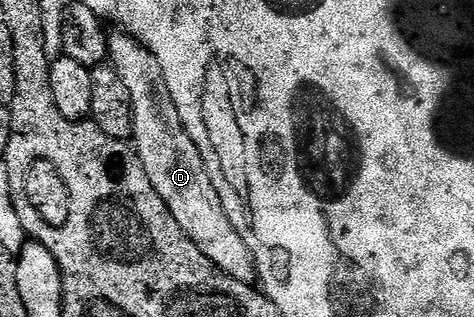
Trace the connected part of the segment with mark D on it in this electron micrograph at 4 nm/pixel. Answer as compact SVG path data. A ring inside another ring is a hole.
M123 30L113 31L109 35L108 54L110 66L118 78L126 82L126 90L130 90L131 143L146 170L146 178L150 178L150 186L158 190L158 198L166 202L170 214L174 214L174 222L182 226L190 242L194 242L194 246L198 246L198 250L202 250L202 254L206 254L206 258L210 258L218 270L230 274L230 278L238 278L238 282L252 284L257 279L256 260L230 222L198 146L194 146L194 138L190 138L186 126L182 126L182 118L178 118L178 106L174 106L174 98L170 98L158 58L154 58L131 34Z

